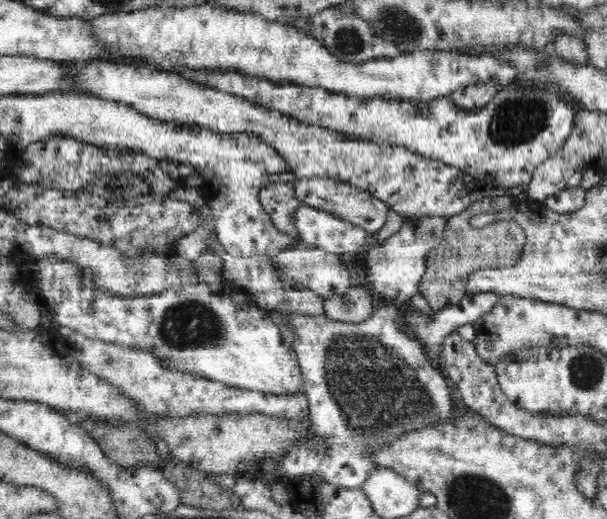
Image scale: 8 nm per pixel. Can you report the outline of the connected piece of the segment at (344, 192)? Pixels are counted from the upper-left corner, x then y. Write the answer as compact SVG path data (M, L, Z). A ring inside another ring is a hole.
M327 177L298 178L294 183L294 192L300 202L307 206L324 210L334 214L340 219L364 229L367 234L377 233L386 223L390 213L389 205L381 199L374 197L369 191L345 184Z

